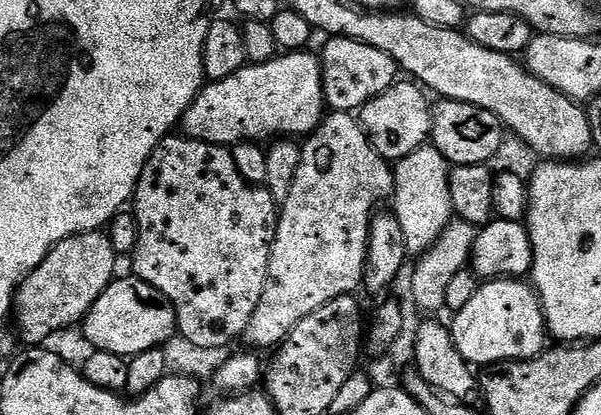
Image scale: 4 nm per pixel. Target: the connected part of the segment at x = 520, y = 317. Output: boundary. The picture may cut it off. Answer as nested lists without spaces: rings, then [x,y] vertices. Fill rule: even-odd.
[[[518,278],[487,279],[476,288],[472,300],[459,312],[453,313],[454,324],[449,325],[450,333],[456,350],[460,350],[470,365],[489,366],[501,360],[532,360],[547,347],[546,316],[542,313],[542,302],[529,283],[522,283],[526,282]]]

